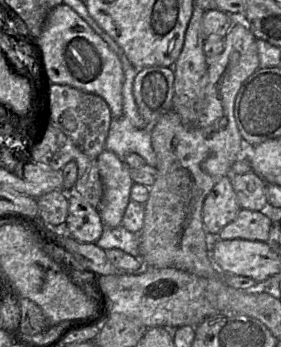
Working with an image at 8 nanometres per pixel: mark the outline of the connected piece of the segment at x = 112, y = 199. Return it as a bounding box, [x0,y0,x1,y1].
[97,150,133,227]

